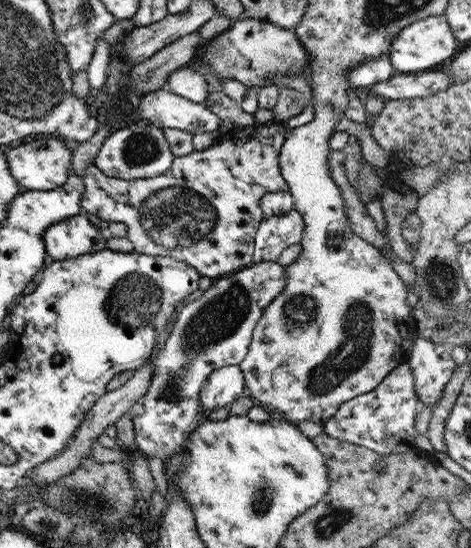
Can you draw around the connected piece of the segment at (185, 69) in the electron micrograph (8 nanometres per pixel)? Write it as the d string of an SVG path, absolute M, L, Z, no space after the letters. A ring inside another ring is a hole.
M187 64L170 72L165 79L165 85L170 93L202 106L206 95L210 92L203 76L192 65Z

